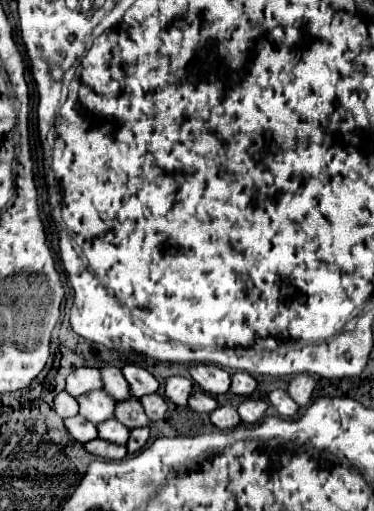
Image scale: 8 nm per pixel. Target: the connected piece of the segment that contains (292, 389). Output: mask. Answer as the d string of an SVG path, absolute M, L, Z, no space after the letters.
M303 373L303 375L295 375L293 381L291 381L289 387L287 387L291 399L293 399L297 405L301 405L301 407L309 405L311 395L313 395L313 389L315 389L315 381L313 381L311 375L305 375L305 373Z

